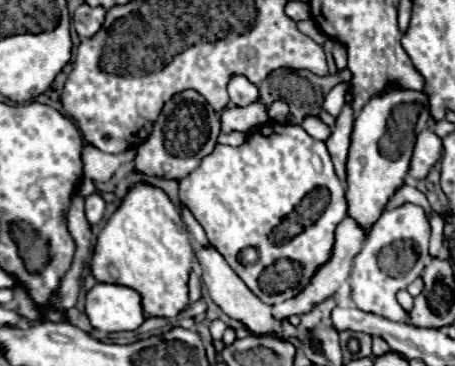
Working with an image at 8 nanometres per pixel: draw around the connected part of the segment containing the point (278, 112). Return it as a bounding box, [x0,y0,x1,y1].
[269,101,289,123]

